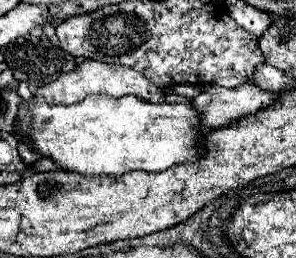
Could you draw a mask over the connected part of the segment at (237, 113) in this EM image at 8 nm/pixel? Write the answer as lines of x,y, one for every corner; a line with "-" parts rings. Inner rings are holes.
244,83
234,89
208,85
204,93
194,99
194,105
202,117
206,117
206,125
216,129
238,123
248,115
256,115
258,111
274,105
278,99
280,93
264,91
254,83

